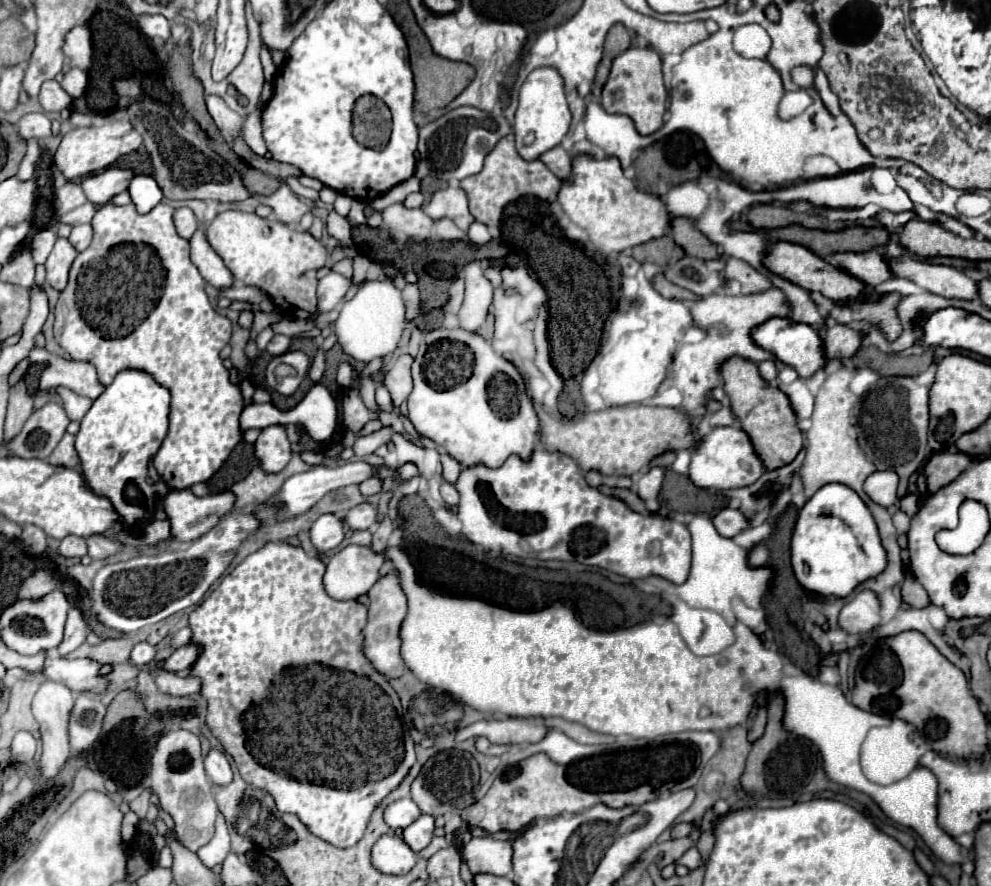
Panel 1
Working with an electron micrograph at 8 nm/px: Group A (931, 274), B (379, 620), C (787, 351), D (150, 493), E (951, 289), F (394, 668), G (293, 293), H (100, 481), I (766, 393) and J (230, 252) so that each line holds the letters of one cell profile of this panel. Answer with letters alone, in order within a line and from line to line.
A E
B F
C
D H
G J
I

